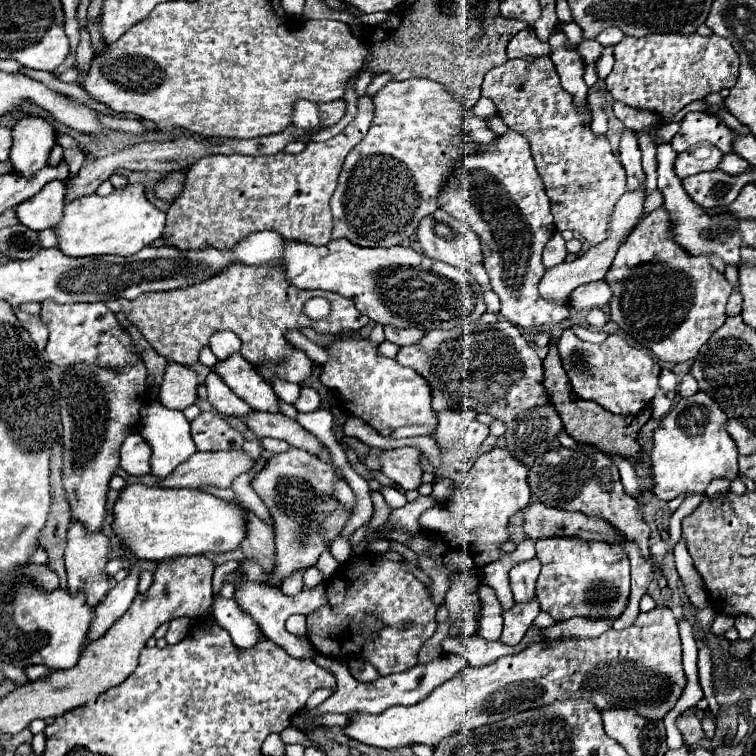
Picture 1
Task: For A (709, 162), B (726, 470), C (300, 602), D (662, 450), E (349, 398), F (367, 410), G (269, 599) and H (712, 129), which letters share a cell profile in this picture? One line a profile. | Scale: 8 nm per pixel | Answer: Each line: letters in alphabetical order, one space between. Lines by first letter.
A
B D
C G
E F
H

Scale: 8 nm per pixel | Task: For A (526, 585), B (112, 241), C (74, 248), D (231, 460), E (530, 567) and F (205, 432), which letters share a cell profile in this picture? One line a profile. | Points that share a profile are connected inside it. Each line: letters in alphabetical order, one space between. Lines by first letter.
A E
B C
D
F

